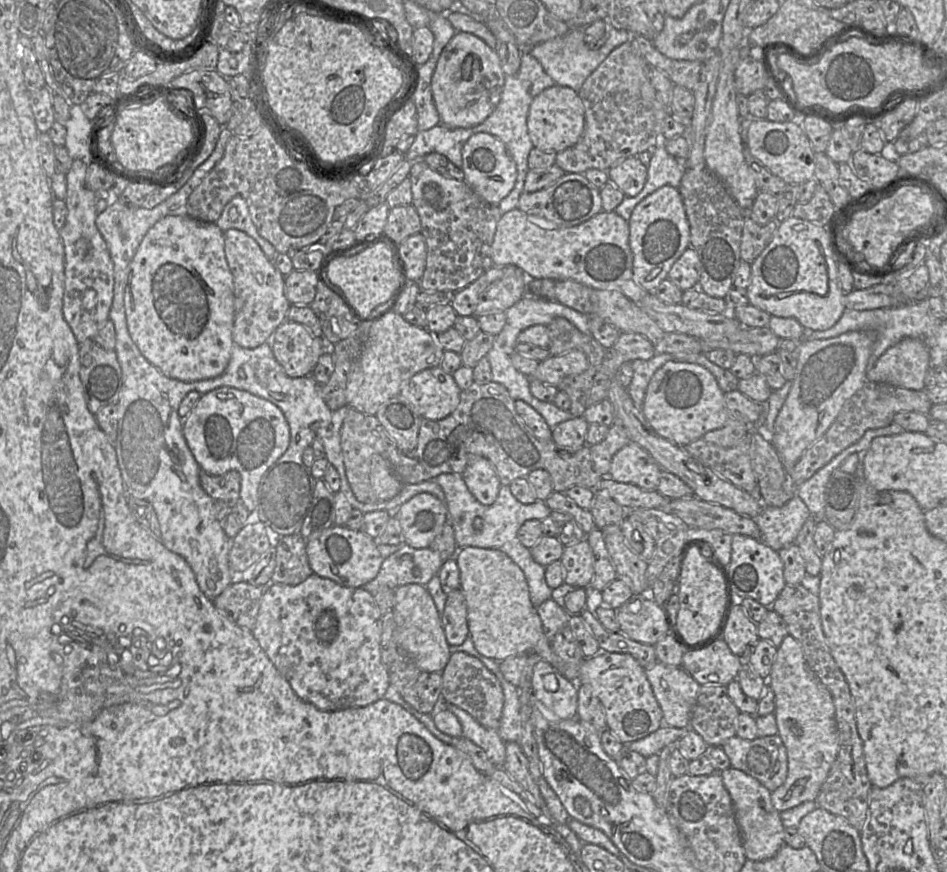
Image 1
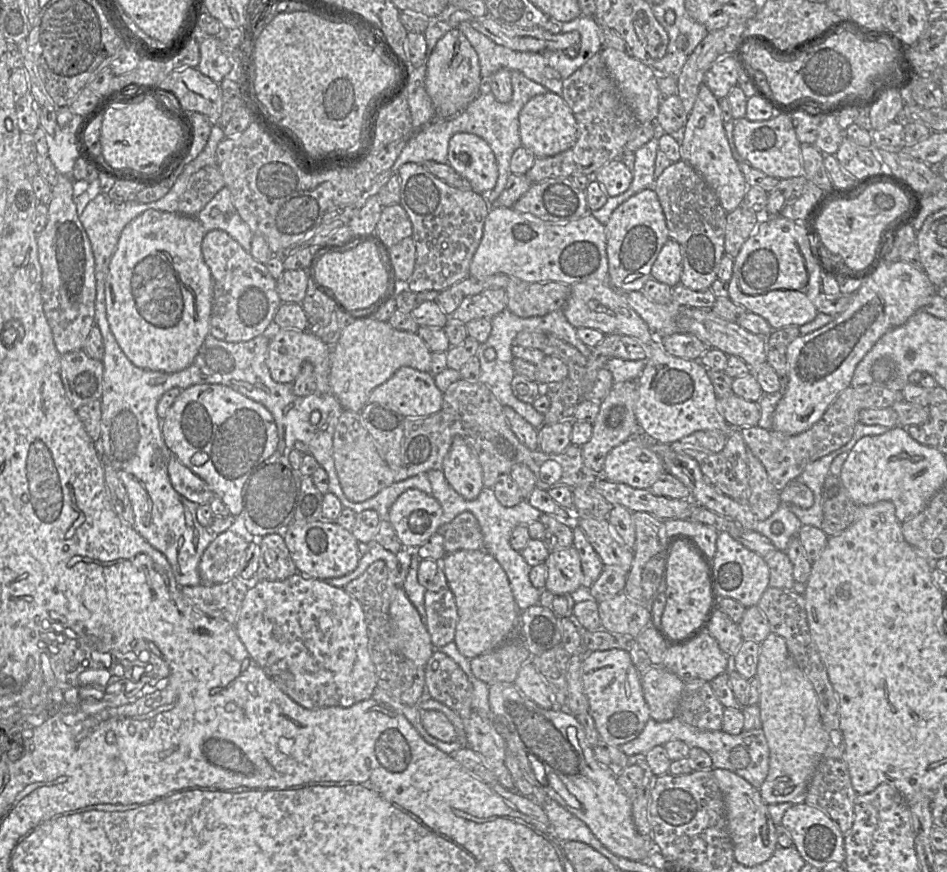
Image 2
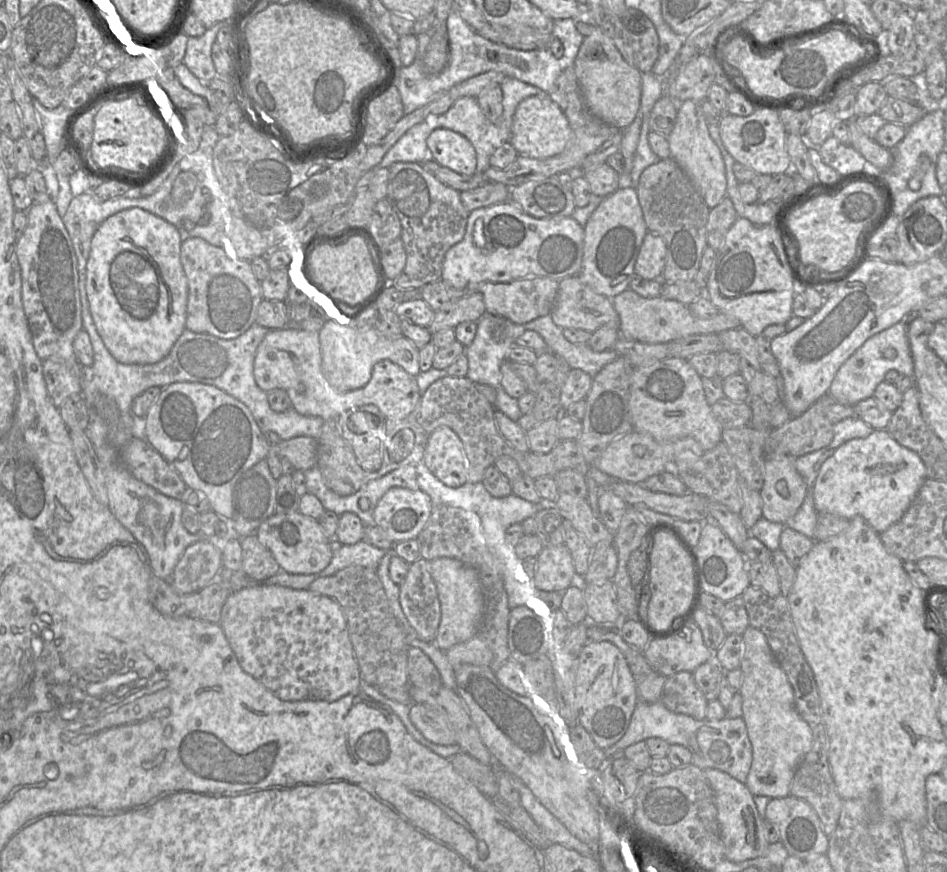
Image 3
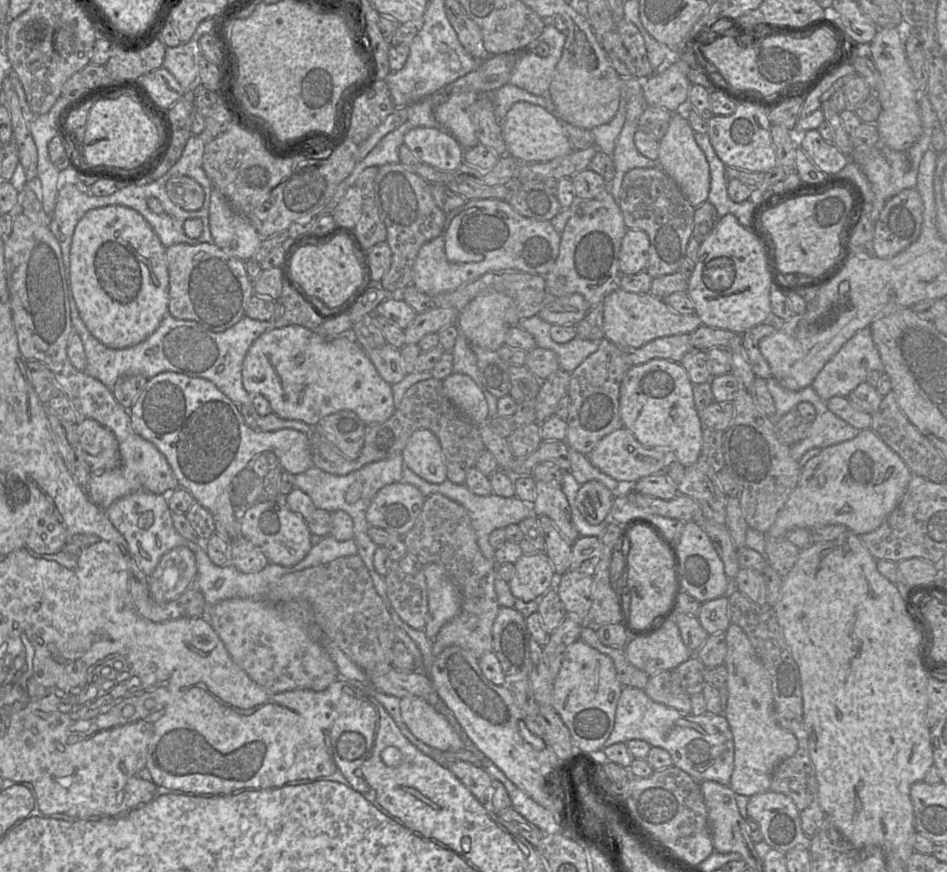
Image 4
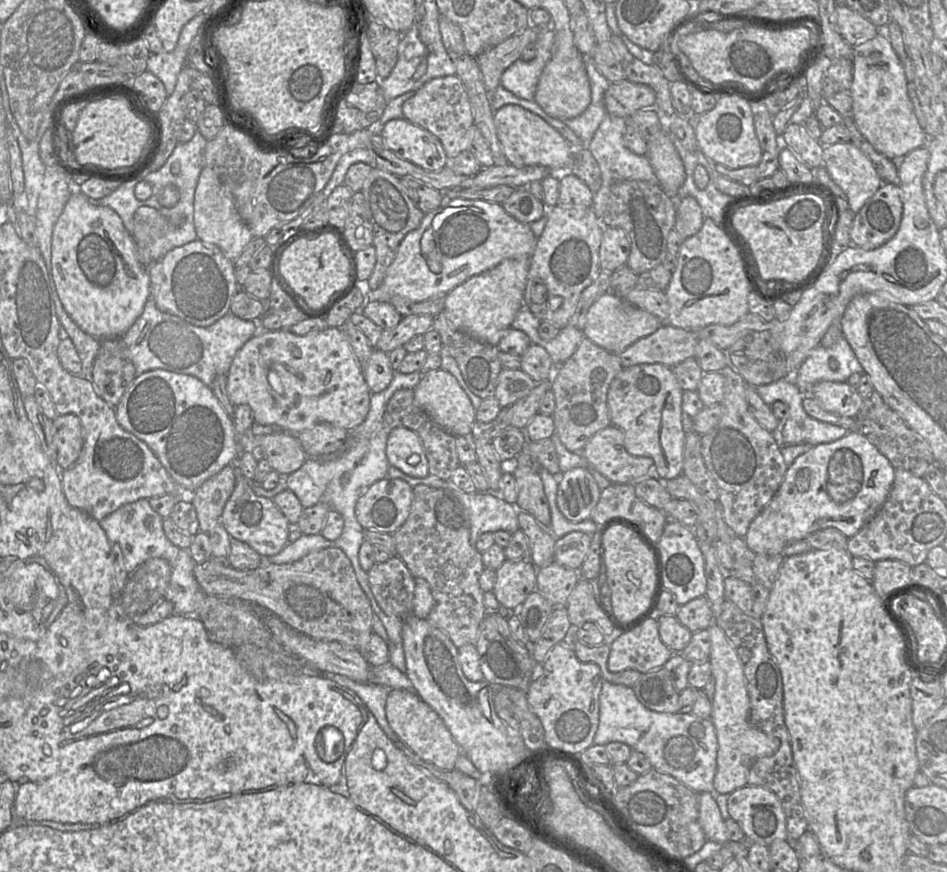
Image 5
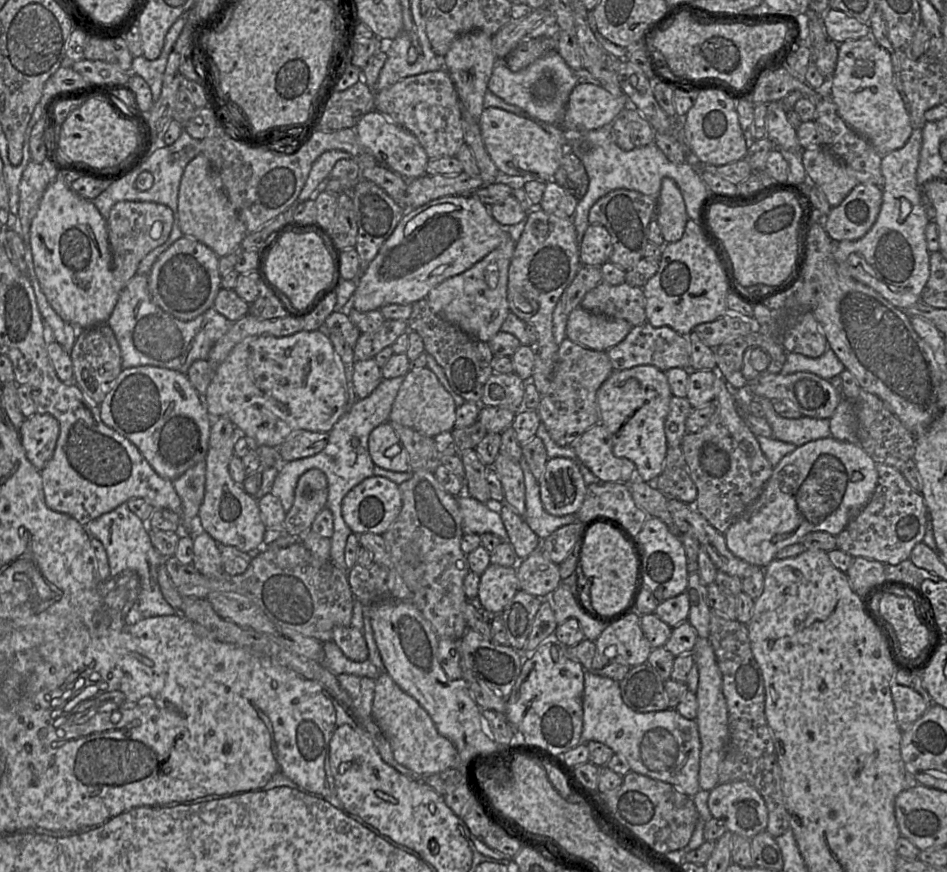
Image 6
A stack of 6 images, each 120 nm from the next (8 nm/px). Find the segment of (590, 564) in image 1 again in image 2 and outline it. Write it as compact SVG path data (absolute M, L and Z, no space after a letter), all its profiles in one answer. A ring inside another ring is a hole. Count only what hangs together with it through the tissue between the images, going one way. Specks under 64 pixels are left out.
M573 546L551 551L544 564L547 567L545 590L563 595L571 594L582 586L580 557Z

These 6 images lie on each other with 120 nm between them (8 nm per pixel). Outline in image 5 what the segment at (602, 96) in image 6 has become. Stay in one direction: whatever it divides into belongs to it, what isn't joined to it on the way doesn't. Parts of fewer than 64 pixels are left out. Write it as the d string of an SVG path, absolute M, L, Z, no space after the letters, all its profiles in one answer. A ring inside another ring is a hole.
M622 81L611 84L604 96L604 106L608 115L629 118L635 112L654 108L655 91L643 84Z

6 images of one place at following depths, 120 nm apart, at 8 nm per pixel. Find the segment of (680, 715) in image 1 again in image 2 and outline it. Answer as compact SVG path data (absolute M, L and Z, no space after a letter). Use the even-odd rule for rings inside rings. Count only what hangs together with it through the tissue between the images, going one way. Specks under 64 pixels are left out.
M652 666L640 675L650 716L658 722L675 718L685 682L662 666Z

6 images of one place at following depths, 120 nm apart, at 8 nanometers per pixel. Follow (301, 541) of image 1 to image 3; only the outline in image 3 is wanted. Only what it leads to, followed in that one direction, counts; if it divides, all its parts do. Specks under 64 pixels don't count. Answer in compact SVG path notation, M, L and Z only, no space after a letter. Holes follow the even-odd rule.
M256 535L245 536L238 540L242 549L242 570L254 582L263 582L282 569L272 552Z

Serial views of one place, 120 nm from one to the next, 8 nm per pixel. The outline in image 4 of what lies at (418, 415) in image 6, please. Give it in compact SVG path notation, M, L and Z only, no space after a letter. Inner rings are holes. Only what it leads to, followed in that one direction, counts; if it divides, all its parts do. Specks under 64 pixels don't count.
M452 373L442 380L448 398L481 427L489 419L486 398L479 385L465 374Z

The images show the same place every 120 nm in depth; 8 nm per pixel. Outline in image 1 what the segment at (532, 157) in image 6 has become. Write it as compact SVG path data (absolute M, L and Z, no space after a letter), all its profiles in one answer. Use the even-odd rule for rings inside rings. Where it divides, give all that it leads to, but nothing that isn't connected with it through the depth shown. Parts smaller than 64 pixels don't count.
M556 84L533 99L527 116L528 134L534 148L547 153L559 153L575 145L583 132L584 123L584 106L578 93Z

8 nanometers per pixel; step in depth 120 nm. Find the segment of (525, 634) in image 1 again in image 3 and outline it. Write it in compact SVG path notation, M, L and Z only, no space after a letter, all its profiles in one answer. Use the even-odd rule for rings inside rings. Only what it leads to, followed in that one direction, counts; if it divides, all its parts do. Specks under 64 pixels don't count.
M440 557L429 561L429 572L435 582L440 601L441 619L432 642L446 651L453 645L472 638L484 614L485 599L477 570L460 560Z

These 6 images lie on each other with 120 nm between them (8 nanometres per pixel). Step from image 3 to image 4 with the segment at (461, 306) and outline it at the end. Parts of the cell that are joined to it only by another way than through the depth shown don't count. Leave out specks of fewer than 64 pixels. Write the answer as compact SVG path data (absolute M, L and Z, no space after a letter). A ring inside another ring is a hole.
M436 308L419 313L404 329L405 343L417 344L425 335L437 333L442 328L456 323L459 311L455 308Z

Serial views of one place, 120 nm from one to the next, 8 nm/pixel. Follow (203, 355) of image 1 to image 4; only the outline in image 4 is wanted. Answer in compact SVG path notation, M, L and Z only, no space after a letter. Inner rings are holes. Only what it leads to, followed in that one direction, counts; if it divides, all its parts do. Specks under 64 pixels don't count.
M113 205L86 212L72 236L68 281L81 320L89 332L109 348L124 349L143 342L169 315L166 247L144 217L131 208Z

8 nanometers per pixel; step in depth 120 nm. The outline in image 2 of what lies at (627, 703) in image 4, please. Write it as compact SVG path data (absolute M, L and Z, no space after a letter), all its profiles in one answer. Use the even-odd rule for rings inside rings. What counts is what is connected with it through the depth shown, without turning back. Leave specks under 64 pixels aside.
M676 717L668 721L658 722L650 718L643 731L635 739L618 748L627 756L645 754L655 746L663 746L673 740L685 742L690 748L705 750L712 759L713 768L729 770L748 781L759 790L769 771L769 746L761 729L743 730L738 735L730 735L724 731L707 731L685 724Z

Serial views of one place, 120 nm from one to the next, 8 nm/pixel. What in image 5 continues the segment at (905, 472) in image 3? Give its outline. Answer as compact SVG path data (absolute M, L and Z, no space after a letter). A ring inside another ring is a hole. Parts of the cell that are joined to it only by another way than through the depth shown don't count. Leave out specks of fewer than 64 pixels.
M851 431L833 442L815 445L788 466L779 489L752 520L743 539L756 555L773 556L780 554L787 544L806 539L811 533L826 528L836 528L850 538L884 504L893 484L894 471L889 460L858 431Z

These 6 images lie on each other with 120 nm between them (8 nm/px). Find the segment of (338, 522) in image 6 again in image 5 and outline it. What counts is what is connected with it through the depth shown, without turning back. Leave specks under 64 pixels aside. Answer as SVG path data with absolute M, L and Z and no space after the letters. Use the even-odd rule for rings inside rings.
M419 371L409 374L395 372L386 389L371 395L370 408L365 420L357 427L348 431L345 446L339 450L342 451L342 454L337 459L322 461L317 458L307 458L298 470L286 477L286 488L298 497L304 508L324 502L331 510L335 510L342 515L344 520L343 531L340 537L334 541L334 546L341 549L351 561L357 580L369 599L373 615L378 618L391 638L391 642L389 638L383 639L389 646L389 664L403 672L405 671L401 638L403 624L399 618L388 615L379 607L371 592L368 574L359 564L359 550L365 540L364 529L355 515L355 506L358 499L372 484L387 478L390 467L386 456L388 433L381 427L381 421L390 398L398 390L413 389L421 380L422 375Z

